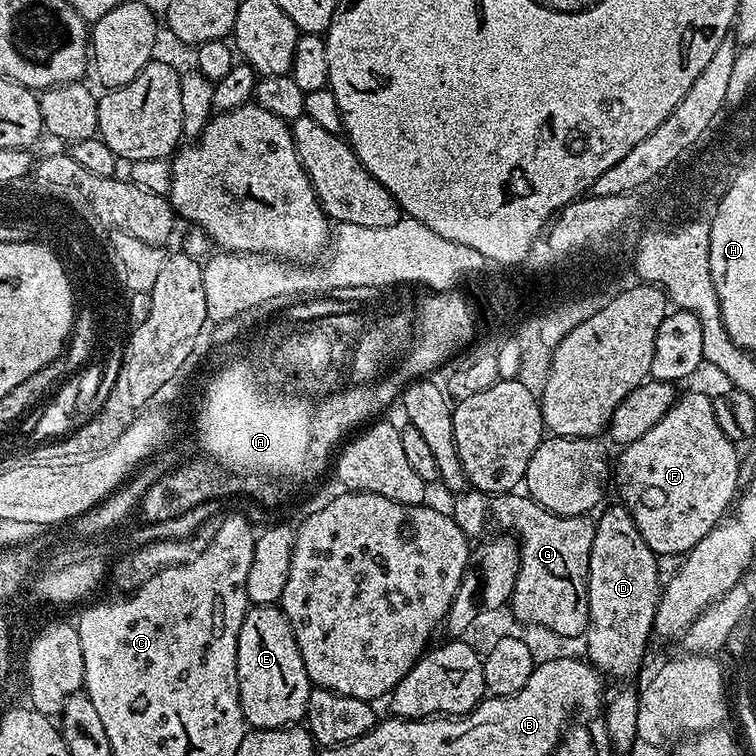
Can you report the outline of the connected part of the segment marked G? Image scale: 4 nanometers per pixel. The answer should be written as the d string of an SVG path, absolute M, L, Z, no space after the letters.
M464 490L455 497L456 500L450 507L450 515L456 524L464 531L464 535L469 538L476 538L481 535L480 531L484 528L484 519L489 516L494 523L497 524L497 529L510 530L511 535L515 536L520 546L520 573L516 579L516 585L512 591L510 601L510 609L524 624L541 624L548 632L553 632L556 636L580 636L583 637L588 630L588 619L590 618L590 606L588 605L588 567L590 566L590 552L594 546L594 534L596 533L596 520L591 515L580 516L559 516L558 513L552 513L543 508L538 501L532 499L528 494L522 494L519 491L513 490L510 492L502 492L499 494L489 494L487 492L478 492L475 490Z

